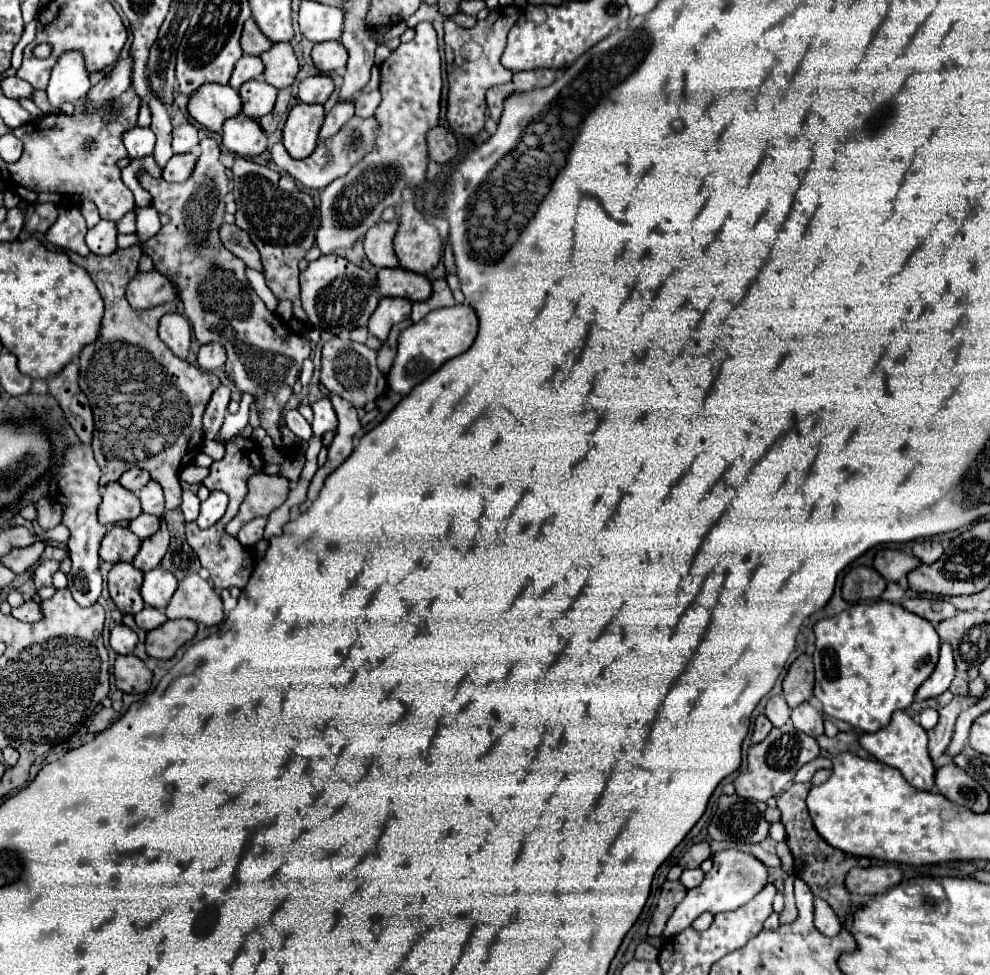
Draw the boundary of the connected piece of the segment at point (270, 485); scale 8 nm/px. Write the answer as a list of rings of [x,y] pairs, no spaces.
[[[256,473],[248,479],[248,497],[240,505],[236,517],[226,525],[226,531],[230,535],[238,535],[240,527],[254,517],[270,515],[278,505],[282,505],[288,497],[290,481],[282,475],[268,475],[268,473]]]

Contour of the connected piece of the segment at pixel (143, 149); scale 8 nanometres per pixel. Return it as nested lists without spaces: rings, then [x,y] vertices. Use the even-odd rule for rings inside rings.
[[[132,127],[124,131],[124,145],[130,157],[144,157],[154,149],[154,133],[150,127]]]

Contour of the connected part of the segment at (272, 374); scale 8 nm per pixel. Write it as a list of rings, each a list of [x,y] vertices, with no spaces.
[[[204,137],[202,141],[202,155],[196,161],[196,167],[188,181],[184,183],[158,183],[156,179],[148,179],[144,185],[146,191],[152,193],[152,205],[160,215],[168,215],[170,223],[164,225],[152,239],[142,243],[142,253],[148,255],[154,261],[154,269],[168,277],[176,287],[178,295],[186,307],[186,317],[192,323],[194,335],[200,343],[210,343],[218,341],[224,345],[228,353],[228,361],[224,365],[226,375],[234,381],[234,385],[242,393],[252,393],[256,397],[256,405],[260,411],[262,427],[266,429],[276,443],[278,449],[290,451],[294,445],[294,435],[292,439],[283,439],[281,435],[280,409],[286,403],[286,399],[292,395],[292,387],[298,381],[302,361],[310,355],[310,341],[300,335],[284,329],[280,317],[270,313],[262,299],[254,293],[246,279],[246,265],[242,259],[238,259],[234,253],[230,253],[224,243],[220,241],[220,227],[224,223],[224,197],[228,193],[228,177],[226,177],[226,167],[220,163],[220,147],[214,139]]]

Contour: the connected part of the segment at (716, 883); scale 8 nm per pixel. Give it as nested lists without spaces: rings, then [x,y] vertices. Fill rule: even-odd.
[[[726,849],[726,851],[714,853],[712,859],[714,859],[714,867],[710,869],[710,873],[706,873],[704,881],[698,887],[694,887],[686,893],[684,901],[680,901],[680,905],[668,919],[662,933],[665,938],[674,937],[686,927],[690,927],[692,921],[698,915],[702,915],[704,911],[710,911],[712,915],[716,915],[722,911],[738,909],[740,905],[748,903],[766,885],[766,865],[748,853],[742,853],[738,849]]]

